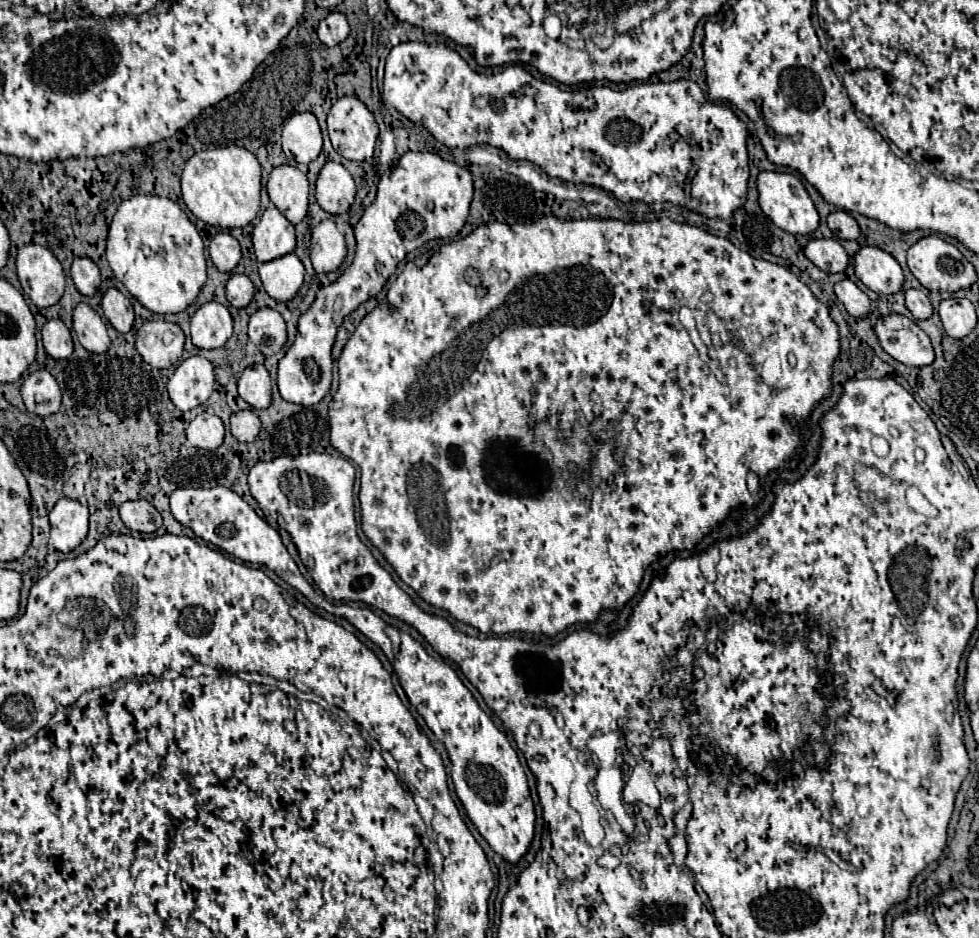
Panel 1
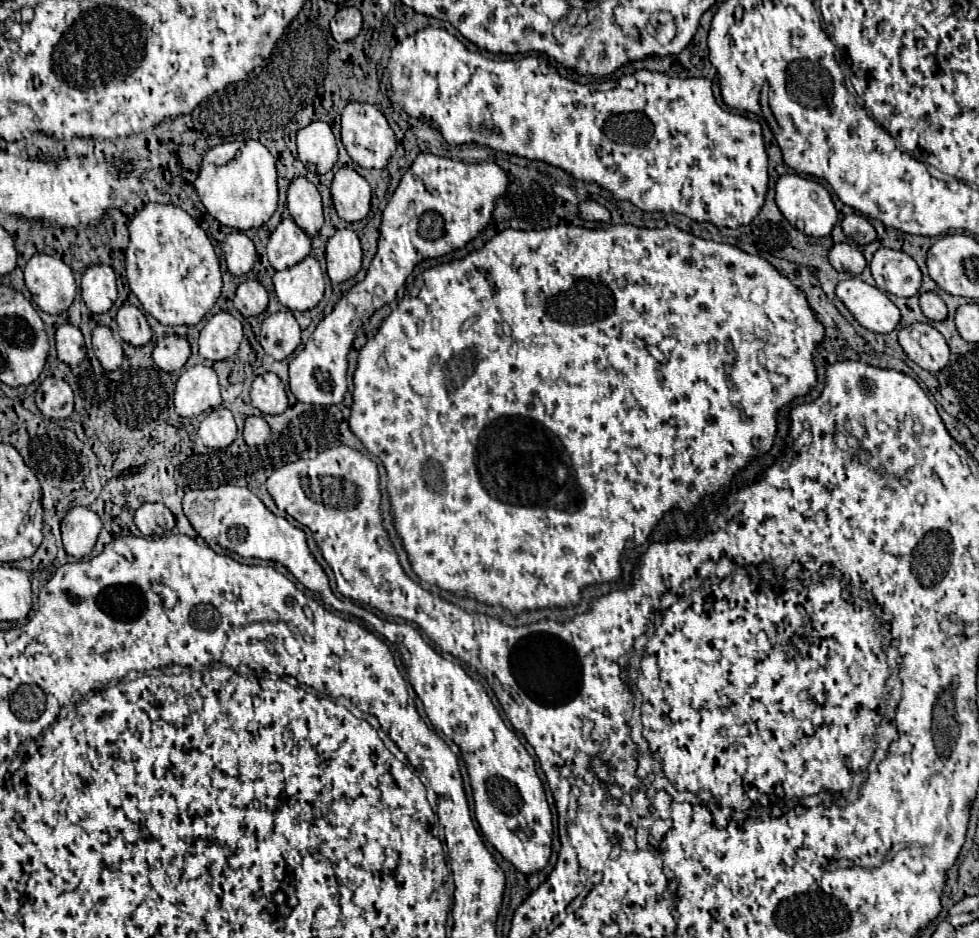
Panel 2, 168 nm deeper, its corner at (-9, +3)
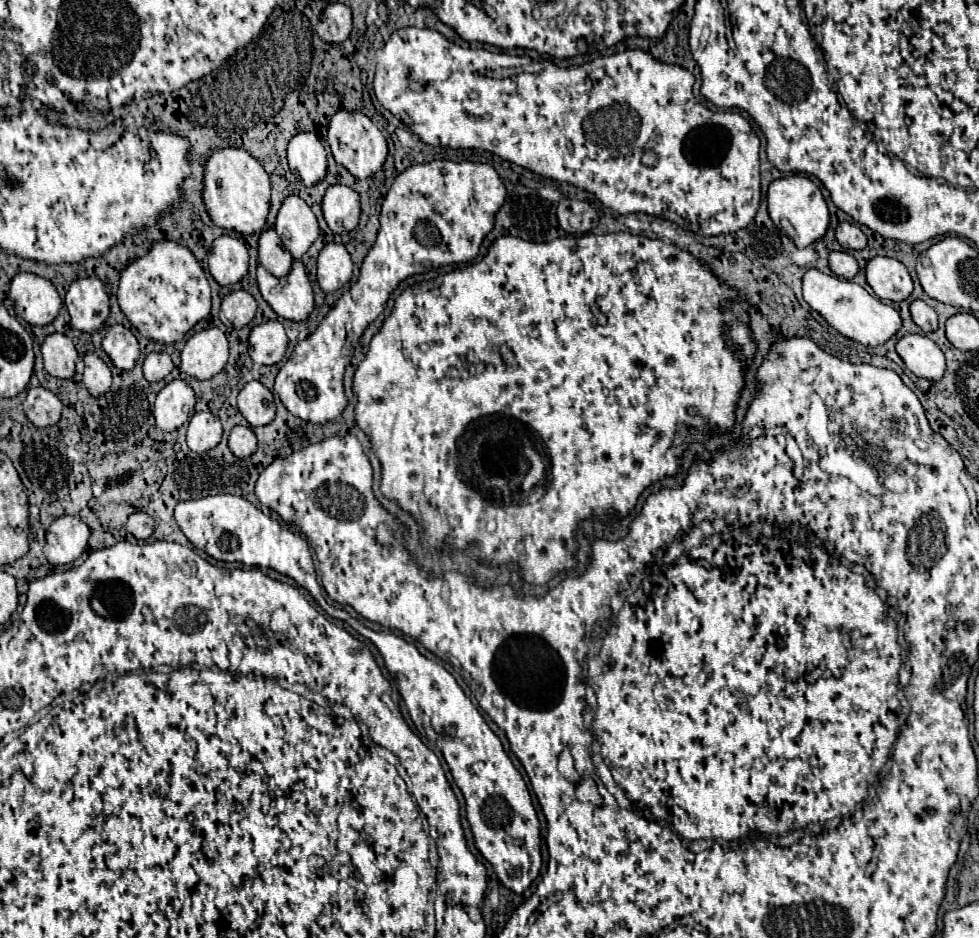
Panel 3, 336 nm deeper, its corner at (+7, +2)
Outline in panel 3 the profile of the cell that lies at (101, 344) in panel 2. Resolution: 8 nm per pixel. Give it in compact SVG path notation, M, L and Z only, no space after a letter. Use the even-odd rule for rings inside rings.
M86 354L84 356L84 386L92 396L102 396L110 390L112 384L112 374L108 366L96 356L96 354Z

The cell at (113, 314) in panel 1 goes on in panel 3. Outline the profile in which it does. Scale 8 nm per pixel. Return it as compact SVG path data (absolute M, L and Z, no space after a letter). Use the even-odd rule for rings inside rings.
M120 324L108 328L106 336L102 338L102 348L118 370L132 370L140 356L136 336Z

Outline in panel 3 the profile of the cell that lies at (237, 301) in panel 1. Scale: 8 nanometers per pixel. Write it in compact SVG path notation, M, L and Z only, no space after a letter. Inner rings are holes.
M234 290L222 300L220 322L232 328L244 328L256 314L256 300L246 290Z

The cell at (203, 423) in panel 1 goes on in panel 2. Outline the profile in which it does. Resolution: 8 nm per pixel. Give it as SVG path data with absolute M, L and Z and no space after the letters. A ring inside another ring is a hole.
M212 409L198 427L198 437L206 447L224 449L236 439L236 423L228 409Z

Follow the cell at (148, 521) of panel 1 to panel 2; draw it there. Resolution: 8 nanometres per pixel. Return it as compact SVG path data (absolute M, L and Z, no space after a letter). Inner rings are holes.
M144 503L134 513L134 523L144 537L160 537L174 527L172 511L162 503Z

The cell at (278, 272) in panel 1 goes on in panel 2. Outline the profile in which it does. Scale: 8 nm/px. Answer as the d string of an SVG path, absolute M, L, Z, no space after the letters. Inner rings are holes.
M304 257L300 263L276 271L274 287L278 301L290 311L306 311L318 305L324 295L324 275L314 257Z

